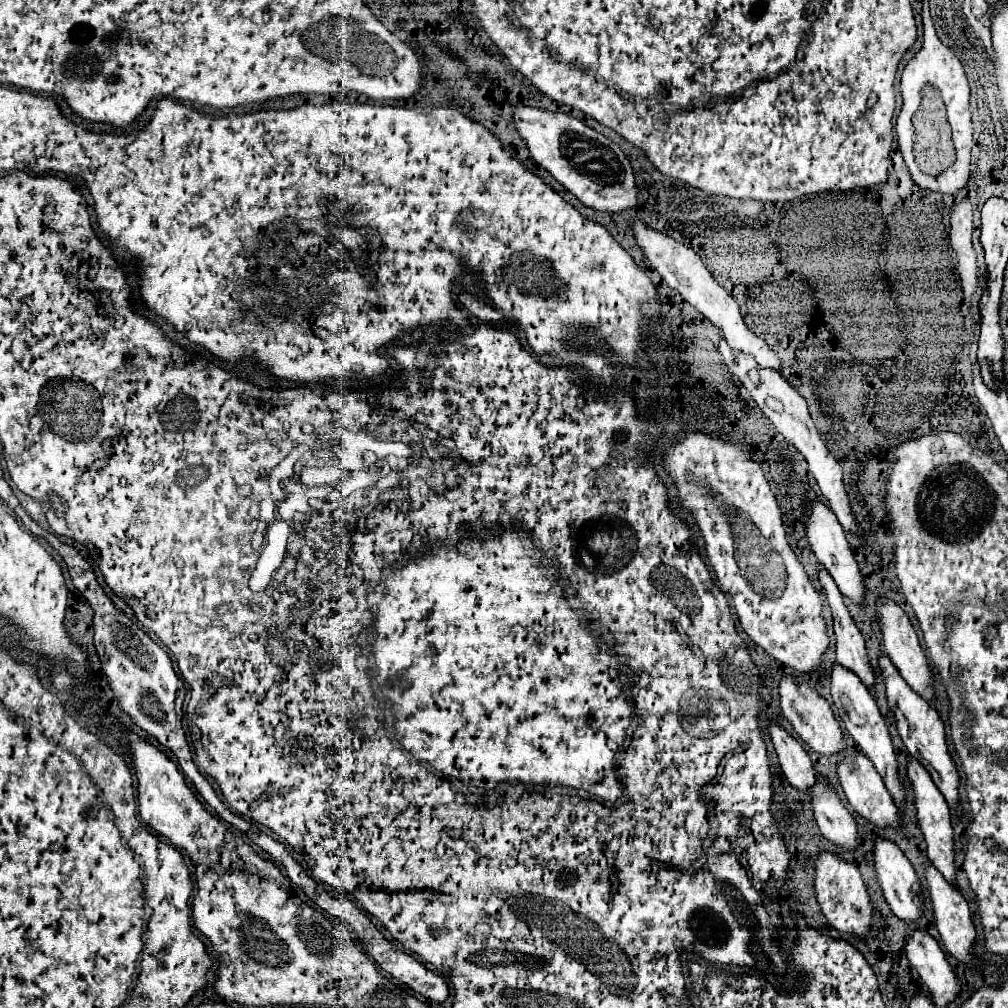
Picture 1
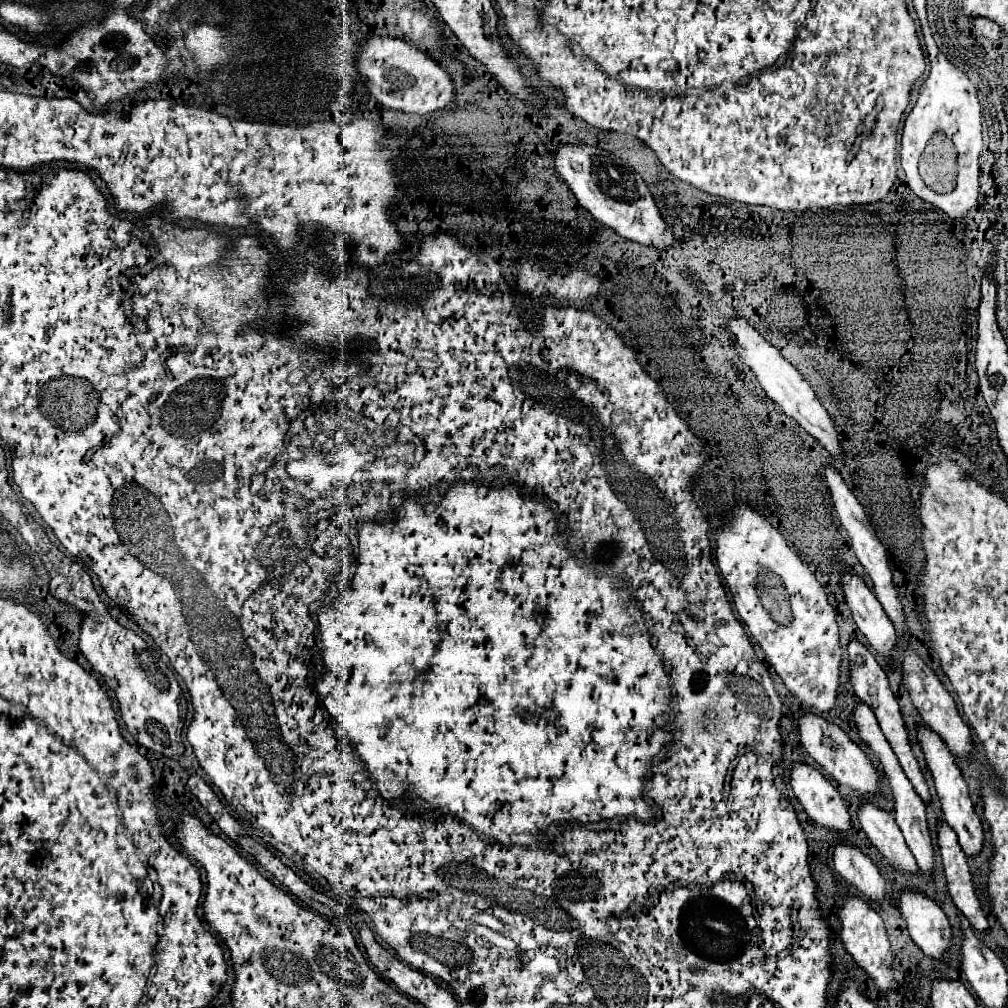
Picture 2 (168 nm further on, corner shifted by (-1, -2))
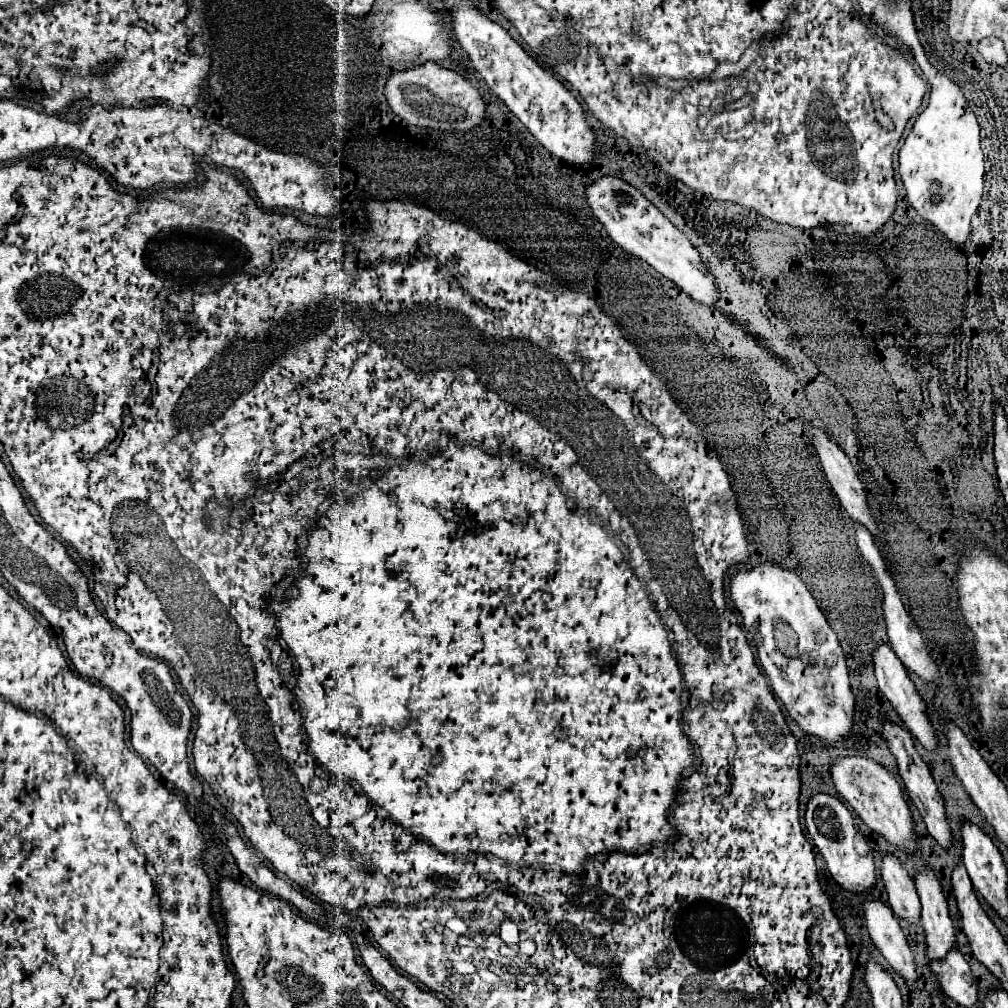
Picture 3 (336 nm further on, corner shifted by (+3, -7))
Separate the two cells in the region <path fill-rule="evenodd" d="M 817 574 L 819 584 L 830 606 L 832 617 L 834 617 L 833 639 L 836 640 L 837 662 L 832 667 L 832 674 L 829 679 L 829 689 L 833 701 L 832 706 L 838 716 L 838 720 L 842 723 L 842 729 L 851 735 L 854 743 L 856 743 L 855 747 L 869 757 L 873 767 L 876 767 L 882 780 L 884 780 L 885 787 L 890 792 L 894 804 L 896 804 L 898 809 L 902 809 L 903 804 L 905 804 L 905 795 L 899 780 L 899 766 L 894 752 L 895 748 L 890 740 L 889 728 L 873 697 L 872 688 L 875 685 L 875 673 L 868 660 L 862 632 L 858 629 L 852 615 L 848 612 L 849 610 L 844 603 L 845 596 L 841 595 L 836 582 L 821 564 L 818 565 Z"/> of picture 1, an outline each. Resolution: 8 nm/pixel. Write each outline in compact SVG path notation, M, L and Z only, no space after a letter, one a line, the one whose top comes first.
M821 564L818 565L817 574L832 617L834 617L833 639L836 640L836 661L840 666L854 671L860 677L860 682L864 683L865 687L872 689L875 685L875 673L868 660L862 632L858 629L844 603L846 598L841 595L836 582Z
M837 662L832 667L829 681L829 689L833 701L832 706L838 716L838 720L842 723L842 729L851 735L854 743L856 743L855 747L869 757L873 767L876 767L882 780L884 780L885 787L890 792L894 804L896 804L898 809L902 809L903 804L905 804L905 795L899 780L899 766L894 752L895 748L890 740L889 728L885 723L884 717L882 717L882 713L880 713L878 705L876 705L872 689L865 687L854 671L840 666Z

